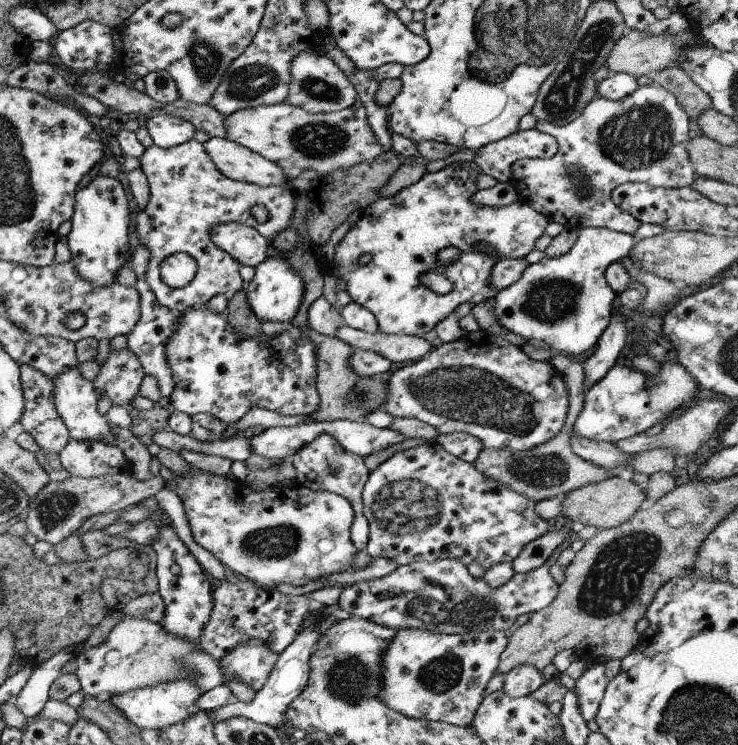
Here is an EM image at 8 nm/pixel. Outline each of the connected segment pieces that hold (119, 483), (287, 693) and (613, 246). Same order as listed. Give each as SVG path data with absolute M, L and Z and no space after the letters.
M129 471L103 478L71 476L61 482L49 481L30 499L21 518L27 526L26 532L31 532L37 541L48 542L54 547L64 538L73 535L89 516L127 509L144 499L152 499L154 494L165 487L163 482L159 475L141 482L135 480Z
M318 605L312 606L309 612L304 616L304 620L301 622L294 639L279 653L279 658L277 658L273 670L269 673L267 682L255 692L253 700L247 703L233 700L233 702L205 712L205 714L207 714L207 720L209 720L212 725L233 717L245 717L253 720L253 722L271 726L271 728L274 729L283 725L285 708L287 708L287 706L291 704L291 700L305 688L308 679L308 658L320 635L319 630L317 630L317 616L327 616L327 610L325 610L327 606L320 605L318 609L316 607L318 607Z
M587 227L577 232L577 240L567 254L545 257L539 262L527 265L523 274L519 276L519 280L497 291L490 302L493 316L497 324L501 324L501 328L505 328L526 341L541 340L549 346L553 353L565 354L569 357L579 356L579 354L585 354L587 350L593 350L600 334L607 328L611 318L611 308L616 304L616 295L605 281L603 270L619 258L628 256L629 250L636 242L630 234L615 232L603 227Z

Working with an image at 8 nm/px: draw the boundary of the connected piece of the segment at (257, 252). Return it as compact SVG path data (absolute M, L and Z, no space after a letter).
M217 224L211 228L211 242L229 254L240 266L253 267L270 255L269 240L245 224Z

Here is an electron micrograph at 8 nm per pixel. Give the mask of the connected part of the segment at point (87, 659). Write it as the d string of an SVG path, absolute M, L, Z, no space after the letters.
M122 617L101 643L79 652L73 659L82 692L98 699L179 678L191 680L203 693L223 685L217 660L203 652L199 643L179 640L179 636L167 634L159 624L147 619Z

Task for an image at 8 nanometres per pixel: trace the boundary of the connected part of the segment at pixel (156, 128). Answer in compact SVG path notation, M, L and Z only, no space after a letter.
M156 114L145 122L145 130L156 147L167 149L193 139L194 128L186 120Z

